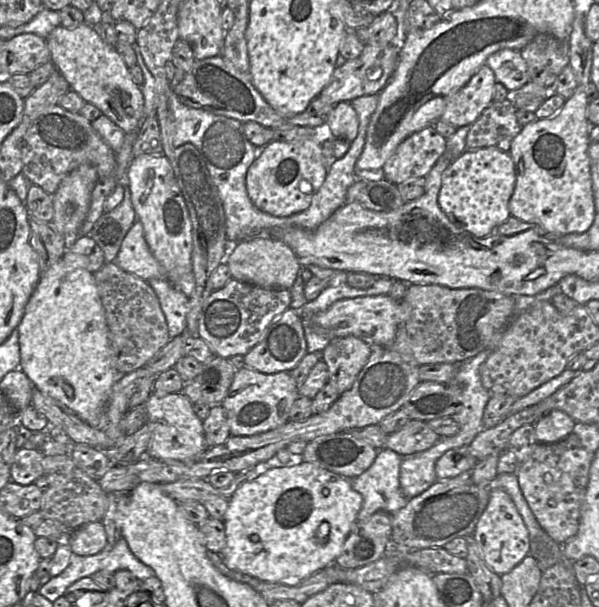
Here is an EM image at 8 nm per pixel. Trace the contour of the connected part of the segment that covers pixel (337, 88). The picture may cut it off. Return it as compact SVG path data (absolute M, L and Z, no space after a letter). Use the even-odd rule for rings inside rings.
M391 43L388 45L365 44L360 56L347 60L342 66L335 68L331 81L318 97L328 104L336 105L344 101L351 103L361 96L379 94L396 70L401 49Z

